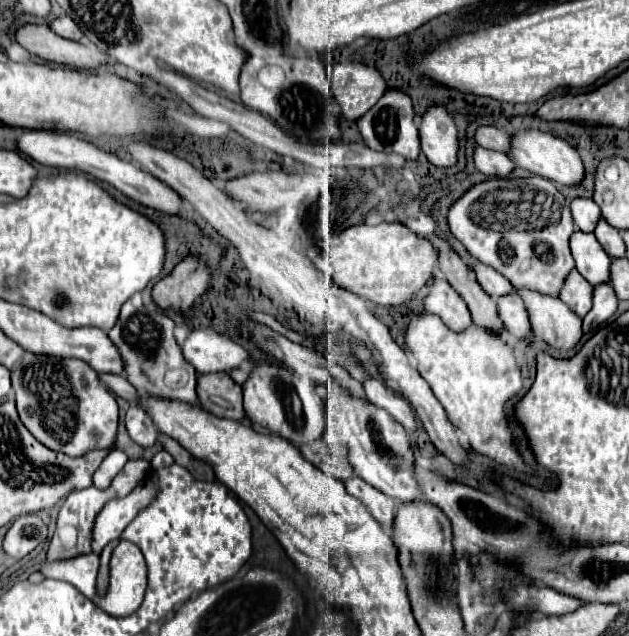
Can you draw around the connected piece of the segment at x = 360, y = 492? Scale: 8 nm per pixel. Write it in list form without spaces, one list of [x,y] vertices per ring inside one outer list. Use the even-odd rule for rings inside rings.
[[[352,477],[344,485],[346,485],[346,491],[352,497],[356,497],[358,501],[362,501],[368,507],[370,515],[386,531],[392,529],[392,519],[394,519],[394,513],[396,513],[396,501],[392,497],[386,497],[382,491],[374,489],[372,485],[366,485],[366,481],[362,481],[360,477]]]

